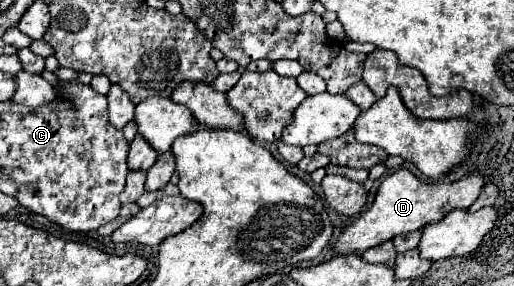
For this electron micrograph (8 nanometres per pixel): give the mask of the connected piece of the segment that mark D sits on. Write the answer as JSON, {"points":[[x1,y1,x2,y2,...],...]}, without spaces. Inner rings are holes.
{"points":[[399,169,381,183,373,205,341,231,333,245,333,255,361,255,363,251,377,247,397,235,419,231,429,223,437,223,453,209,469,209,479,197,483,185,485,179,481,173,463,177,455,183,421,183,421,179,417,179,411,171]]}

